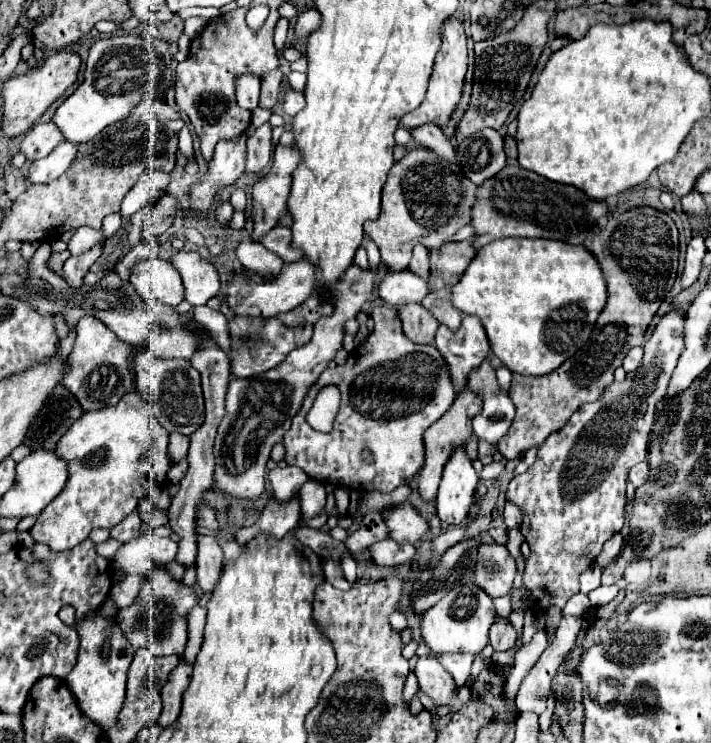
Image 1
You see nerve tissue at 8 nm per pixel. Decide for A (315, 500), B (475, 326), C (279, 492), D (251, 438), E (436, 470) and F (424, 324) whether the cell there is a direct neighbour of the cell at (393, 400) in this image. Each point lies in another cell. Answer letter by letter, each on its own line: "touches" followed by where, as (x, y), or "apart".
A: touches (316, 480)
B: touches (448, 367)
C: touches (300, 467)
D: touches (302, 403)
E: touches (426, 430)
F: touches (406, 335)

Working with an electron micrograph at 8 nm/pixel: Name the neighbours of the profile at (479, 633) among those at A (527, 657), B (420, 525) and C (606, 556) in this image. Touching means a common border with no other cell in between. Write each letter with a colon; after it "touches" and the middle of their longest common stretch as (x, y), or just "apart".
A: apart
B: apart
C: apart

